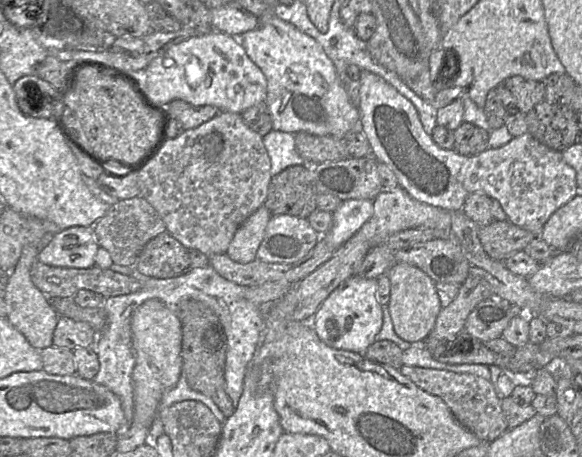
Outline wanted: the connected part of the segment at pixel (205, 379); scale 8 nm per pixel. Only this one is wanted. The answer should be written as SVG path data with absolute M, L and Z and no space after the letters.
M184 300L178 307L178 317L182 327L182 371L191 389L210 397L228 418L235 407L225 390L225 362L227 337L216 314L204 303Z

